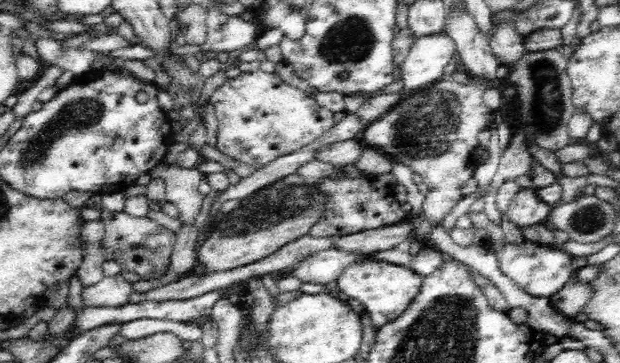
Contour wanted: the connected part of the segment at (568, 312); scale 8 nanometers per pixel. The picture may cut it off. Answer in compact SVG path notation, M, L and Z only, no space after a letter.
M574 269L574 275L563 286L563 289L548 297L551 307L571 321L575 321L575 317L581 313L585 304L592 298L592 289L589 285L579 281L578 271Z

